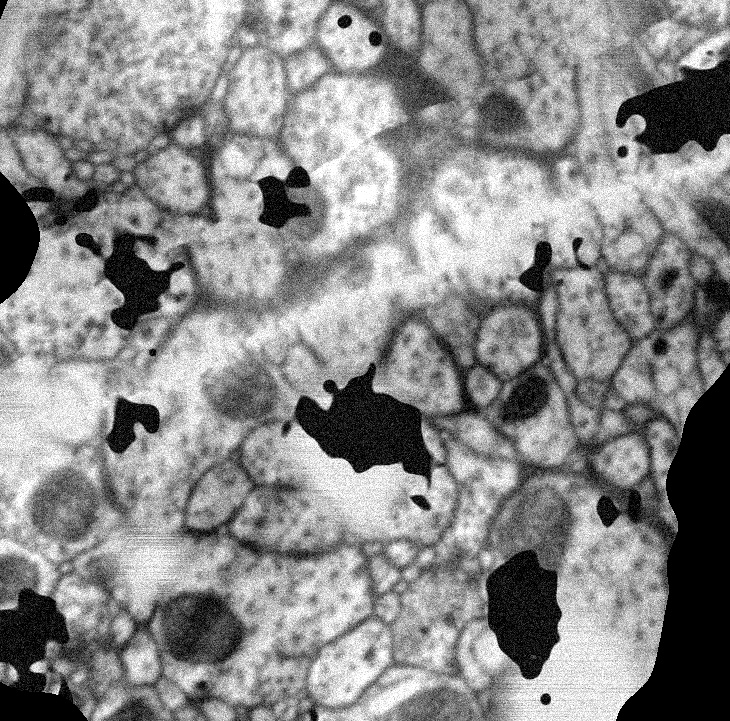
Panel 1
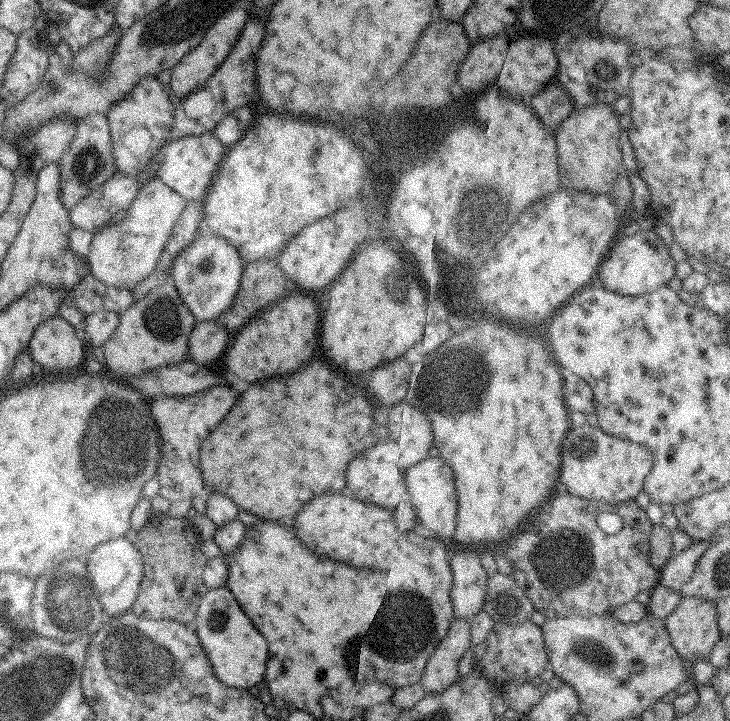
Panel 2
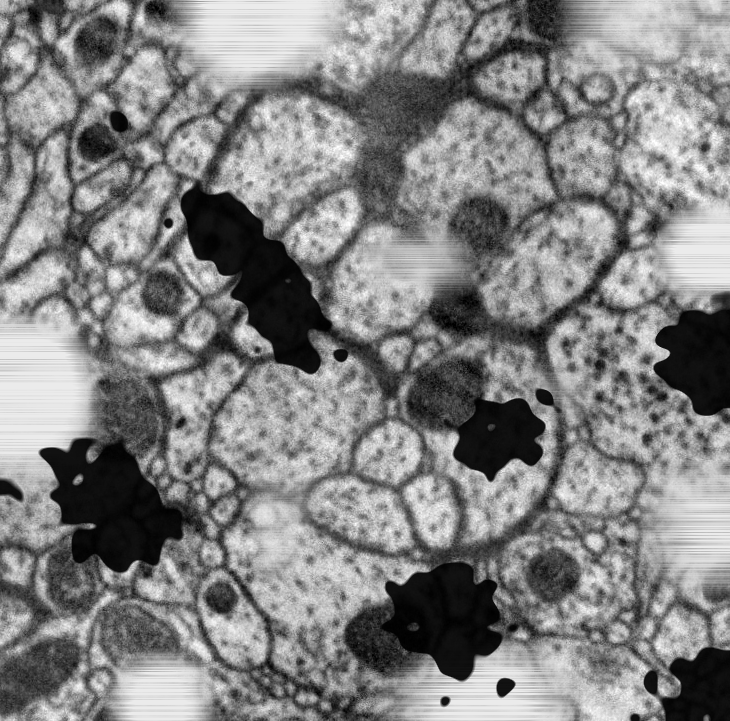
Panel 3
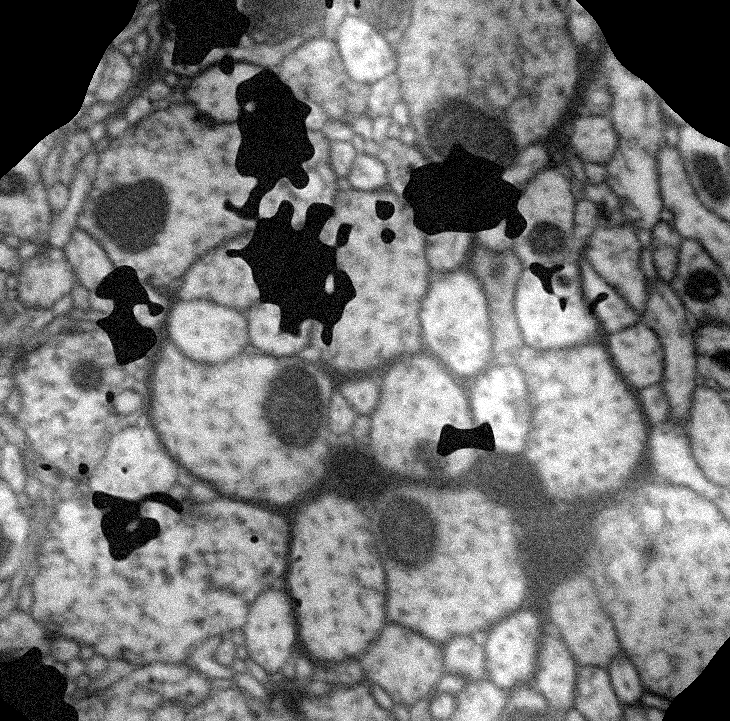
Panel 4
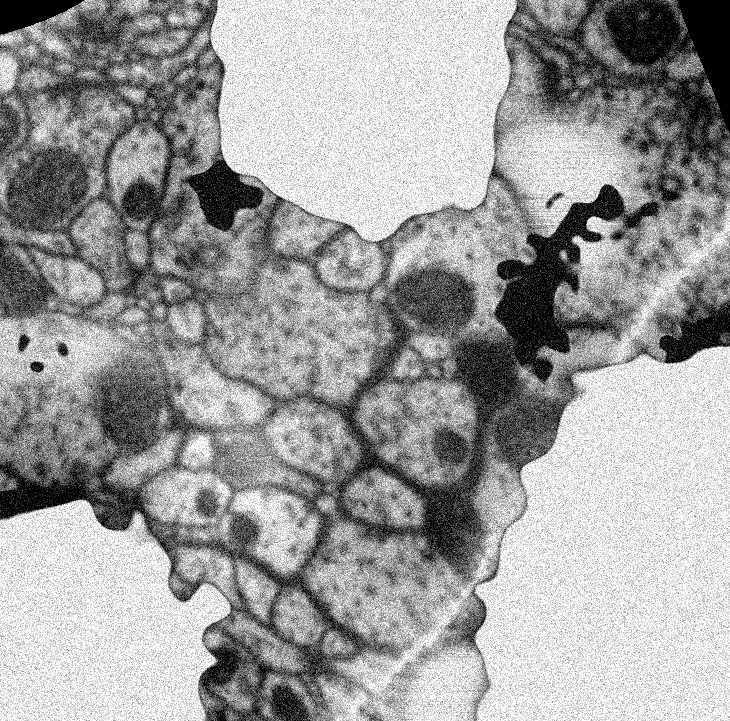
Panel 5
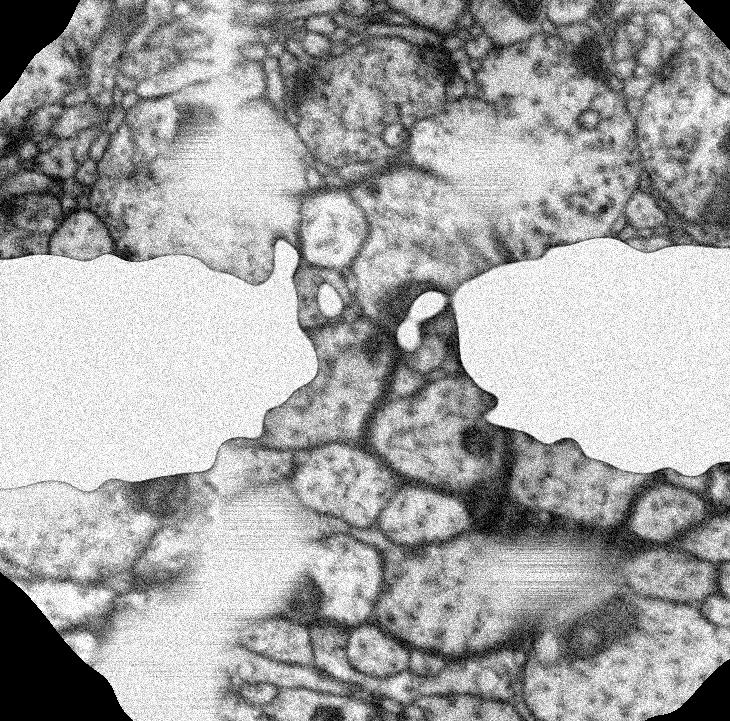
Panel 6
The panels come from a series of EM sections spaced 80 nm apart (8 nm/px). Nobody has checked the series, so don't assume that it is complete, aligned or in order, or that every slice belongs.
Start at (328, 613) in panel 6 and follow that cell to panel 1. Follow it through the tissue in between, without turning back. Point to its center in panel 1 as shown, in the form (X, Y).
(507, 341)

